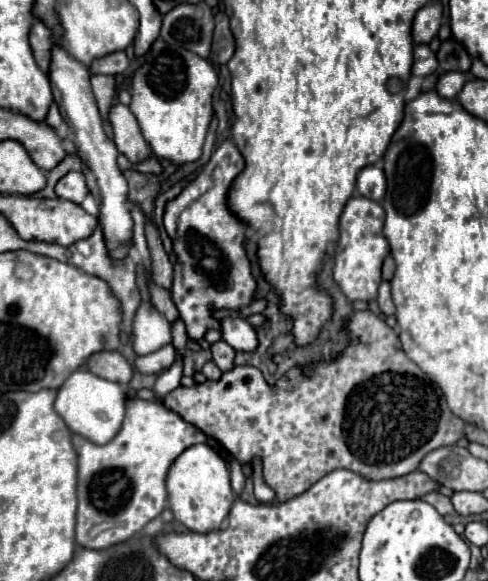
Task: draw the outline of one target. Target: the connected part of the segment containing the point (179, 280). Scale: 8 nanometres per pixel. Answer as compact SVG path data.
M223 140L203 170L185 184L177 198L165 204L163 224L177 254L171 294L193 342L199 342L209 328L219 330L219 322L211 316L213 308L239 310L253 300L255 280L243 248L247 226L227 208L227 192L243 168L245 160L237 146Z

